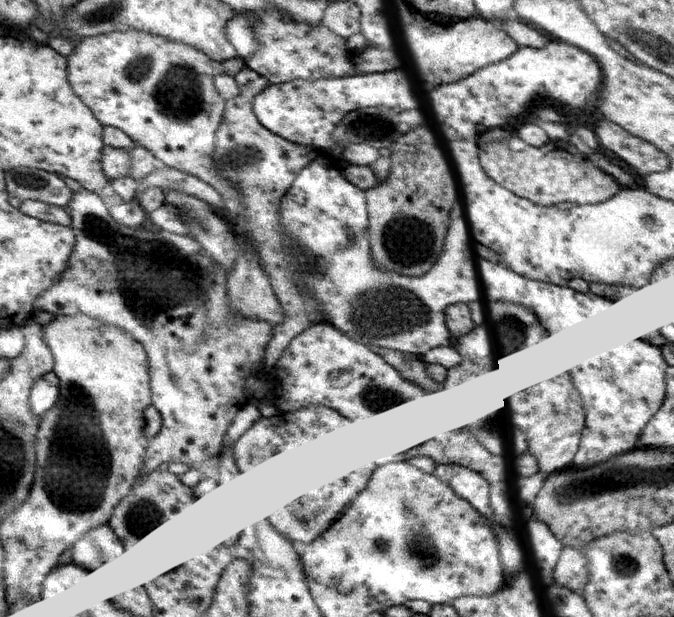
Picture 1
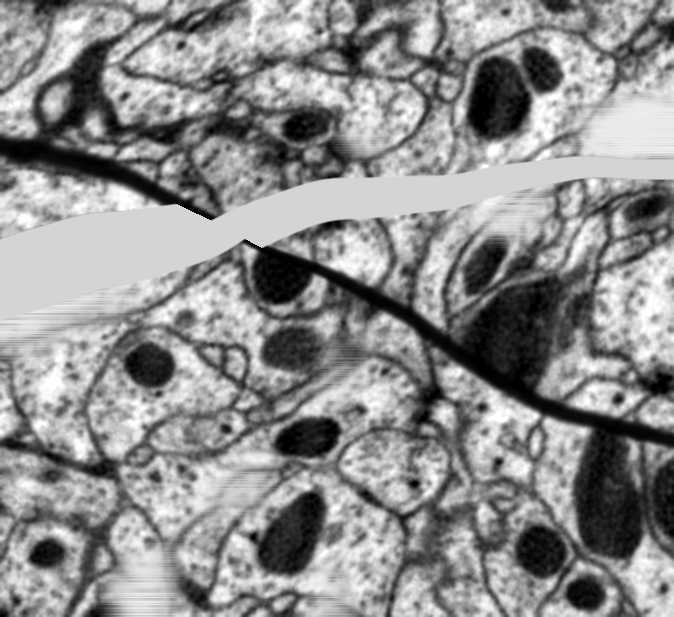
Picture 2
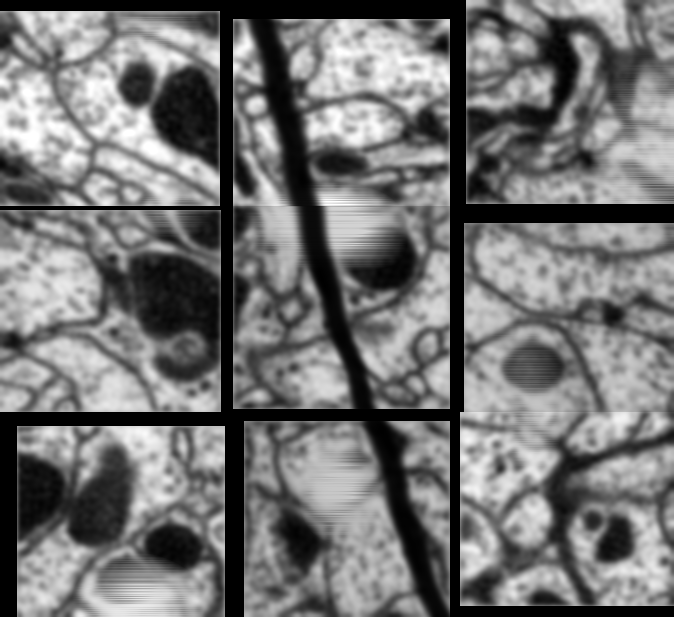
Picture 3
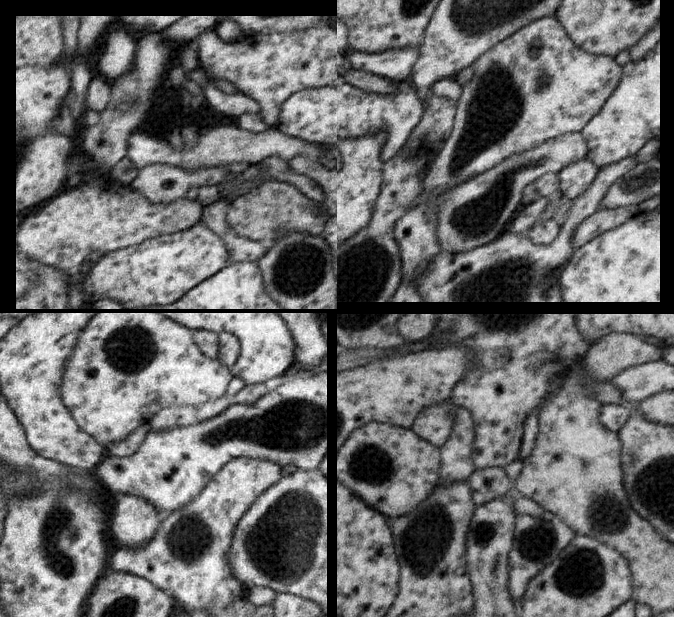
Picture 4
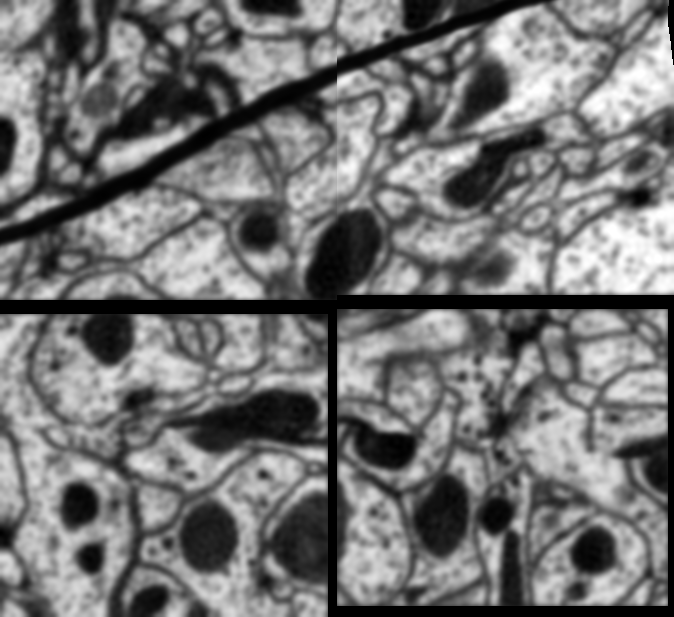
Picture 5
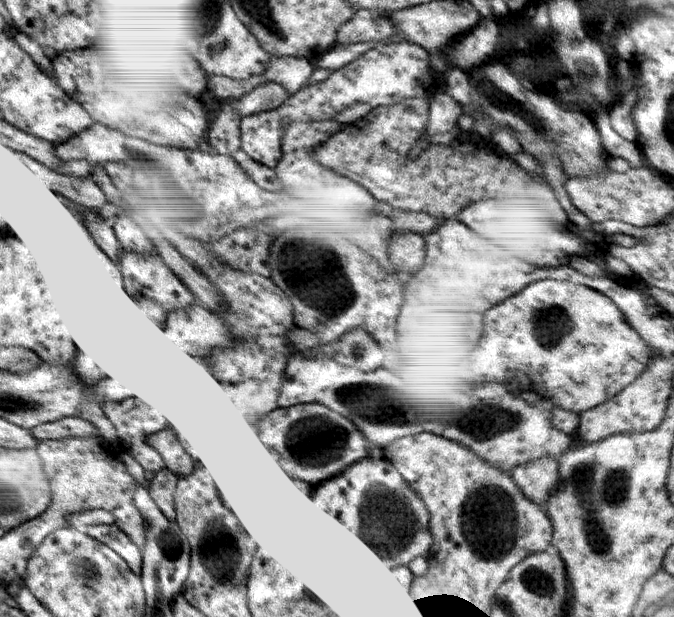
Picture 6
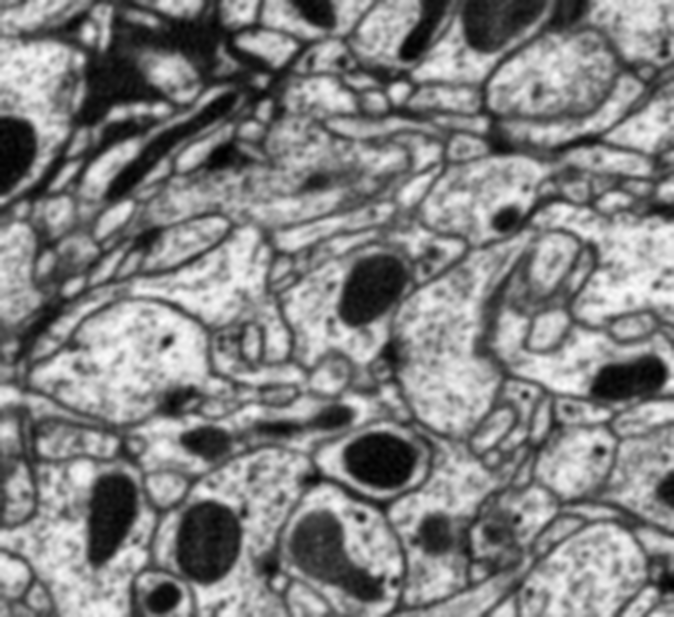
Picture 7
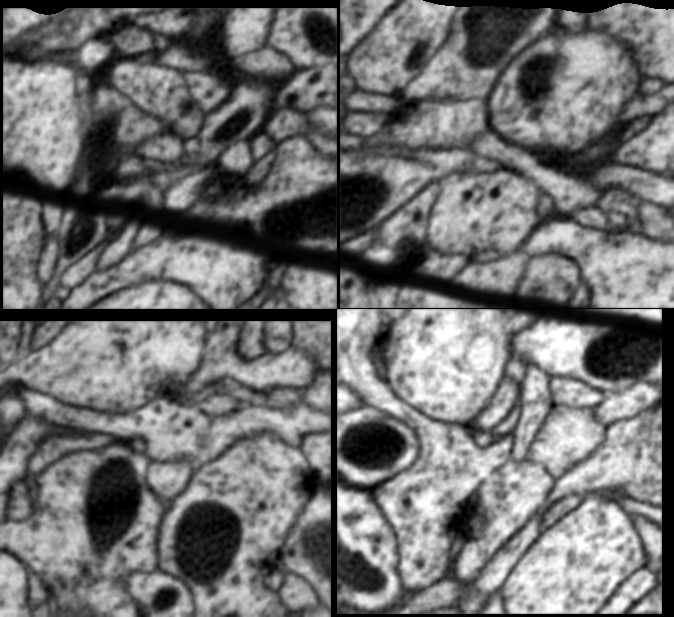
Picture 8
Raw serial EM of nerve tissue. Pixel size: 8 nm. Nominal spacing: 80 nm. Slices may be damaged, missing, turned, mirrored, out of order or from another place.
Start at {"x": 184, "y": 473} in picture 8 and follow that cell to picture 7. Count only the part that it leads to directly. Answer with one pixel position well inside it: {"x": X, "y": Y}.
{"x": 166, "y": 490}

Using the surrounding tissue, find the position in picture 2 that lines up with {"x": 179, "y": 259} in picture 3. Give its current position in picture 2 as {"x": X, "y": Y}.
{"x": 510, "y": 294}

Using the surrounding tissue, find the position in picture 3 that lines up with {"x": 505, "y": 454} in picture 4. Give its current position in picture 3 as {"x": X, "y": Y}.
{"x": 203, "y": 458}

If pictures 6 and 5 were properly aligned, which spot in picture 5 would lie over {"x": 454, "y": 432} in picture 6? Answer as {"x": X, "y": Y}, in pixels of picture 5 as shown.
{"x": 245, "y": 448}

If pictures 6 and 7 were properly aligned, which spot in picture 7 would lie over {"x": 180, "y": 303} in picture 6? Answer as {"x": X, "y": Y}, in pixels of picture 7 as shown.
{"x": 512, "y": 319}

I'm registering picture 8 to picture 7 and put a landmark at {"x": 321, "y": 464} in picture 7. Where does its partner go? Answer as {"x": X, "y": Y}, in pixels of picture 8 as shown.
{"x": 317, "y": 462}

